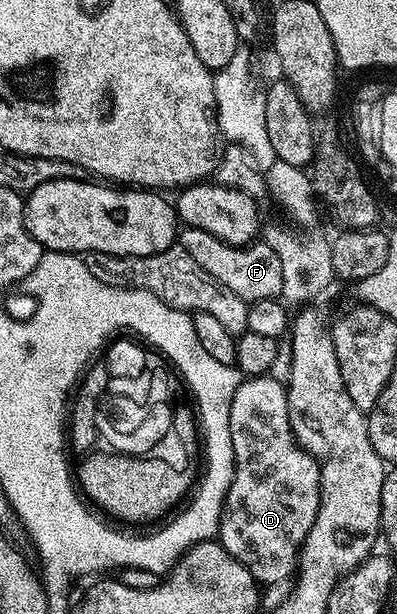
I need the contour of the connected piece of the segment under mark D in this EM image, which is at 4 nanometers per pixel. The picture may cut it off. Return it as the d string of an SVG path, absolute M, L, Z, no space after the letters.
M268 374L249 376L243 380L239 386L239 390L235 390L233 401L231 402L231 442L235 450L235 474L233 475L233 481L231 482L229 493L225 499L225 508L221 511L219 542L225 547L227 554L231 554L231 558L235 558L240 564L247 566L249 573L257 579L258 585L281 584L288 576L290 579L290 577L294 575L299 563L301 546L305 543L307 534L315 522L315 514L318 510L318 504L321 501L321 466L317 457L305 451L305 449L297 443L297 439L293 437L291 422L289 421L289 394L286 385L273 381Z

